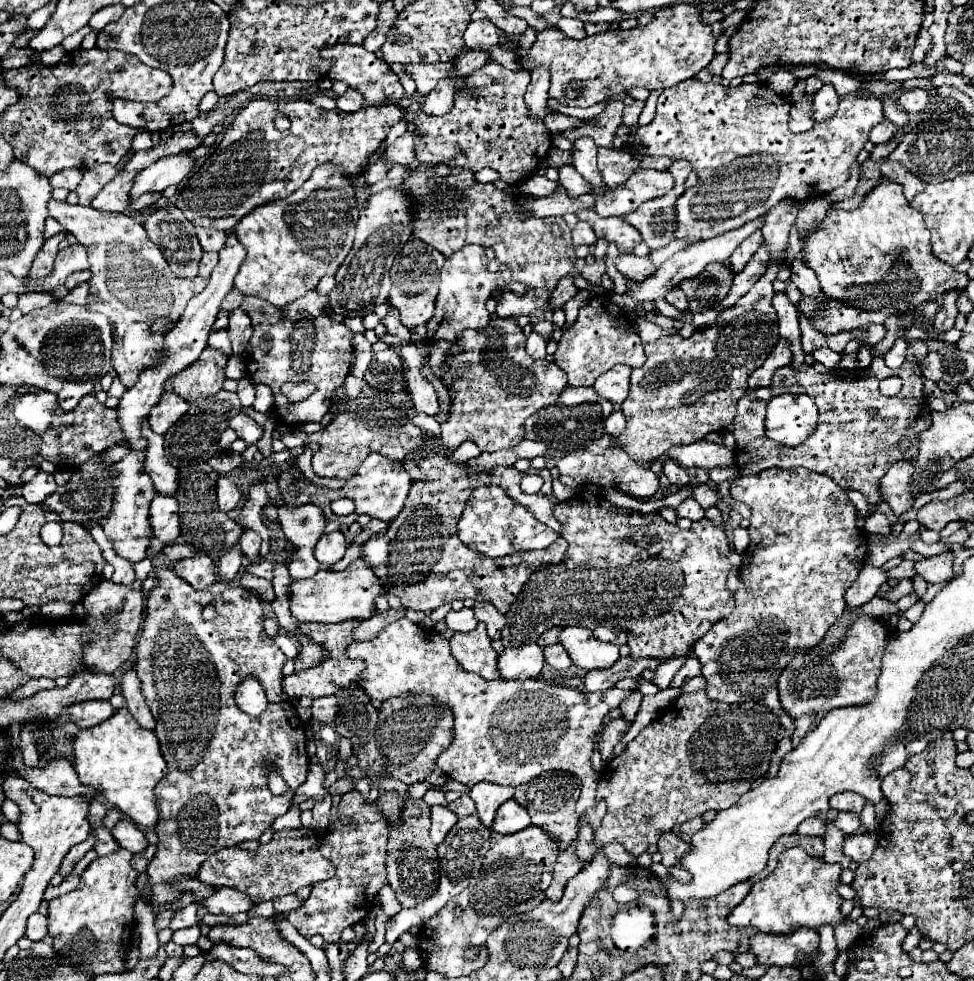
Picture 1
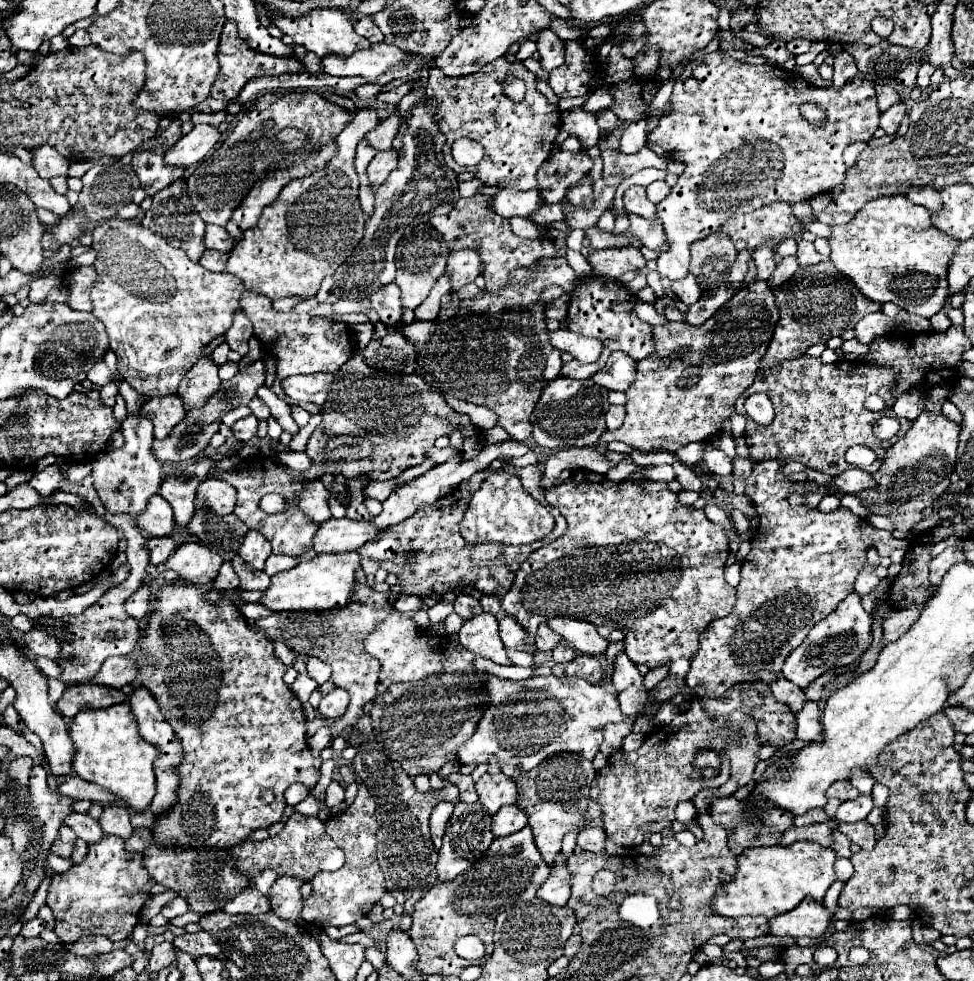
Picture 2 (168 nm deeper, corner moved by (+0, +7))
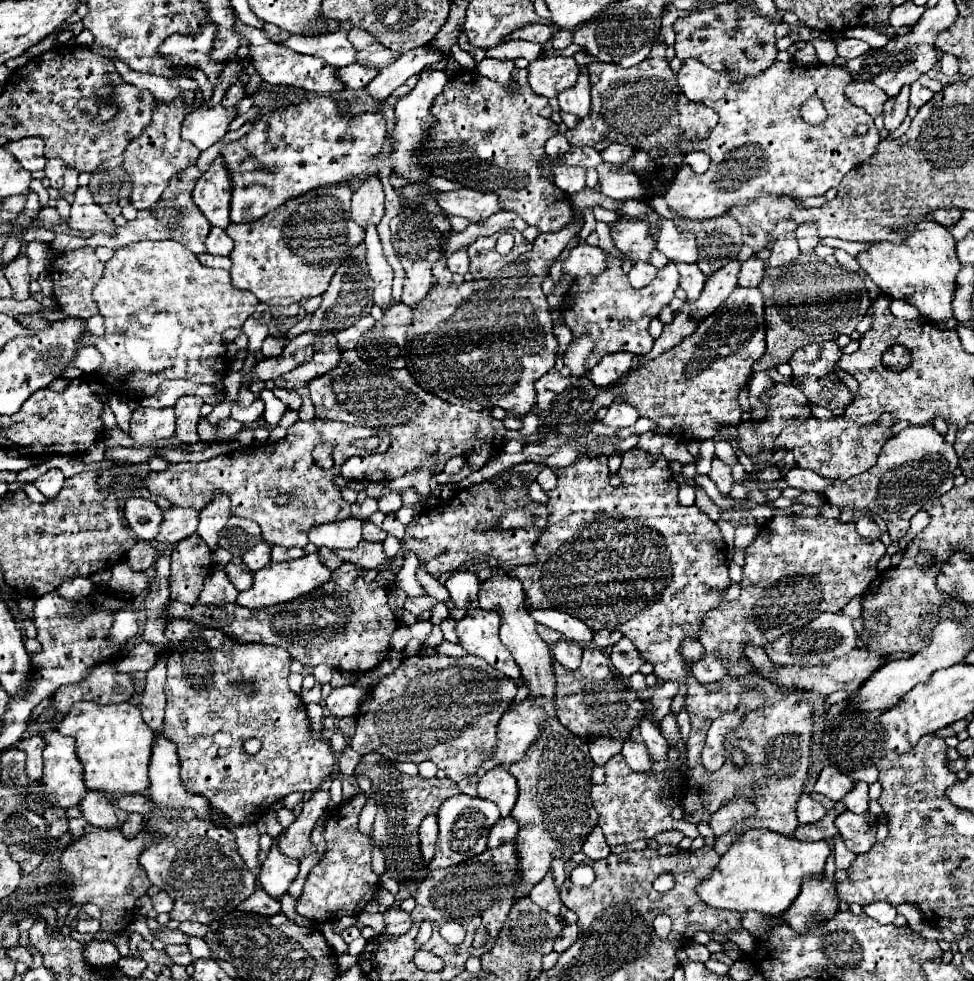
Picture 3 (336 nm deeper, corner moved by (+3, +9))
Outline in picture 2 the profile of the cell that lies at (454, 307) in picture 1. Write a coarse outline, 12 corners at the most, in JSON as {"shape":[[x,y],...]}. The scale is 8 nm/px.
{"shape":[[451,251],[447,271],[451,289],[473,283],[479,275],[479,253]]}

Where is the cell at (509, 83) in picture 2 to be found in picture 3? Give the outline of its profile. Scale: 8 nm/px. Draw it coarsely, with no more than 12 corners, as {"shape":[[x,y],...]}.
{"shape":[[486,57],[476,71],[508,93],[520,93],[512,79],[514,61]]}

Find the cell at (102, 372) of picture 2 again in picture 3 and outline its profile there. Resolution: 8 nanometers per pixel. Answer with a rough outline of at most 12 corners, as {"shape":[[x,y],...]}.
{"shape":[[82,347],[74,367],[85,374],[98,370],[102,355],[96,347]]}

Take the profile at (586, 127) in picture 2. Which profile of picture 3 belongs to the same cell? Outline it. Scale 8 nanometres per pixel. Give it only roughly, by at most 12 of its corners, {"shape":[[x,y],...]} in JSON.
{"shape":[[588,69],[580,81],[560,93],[560,109],[584,119],[590,113]]}

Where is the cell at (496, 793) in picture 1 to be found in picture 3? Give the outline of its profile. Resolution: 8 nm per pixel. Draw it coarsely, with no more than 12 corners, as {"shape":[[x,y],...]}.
{"shape":[[496,765],[480,779],[478,795],[508,817],[518,799],[516,779]]}

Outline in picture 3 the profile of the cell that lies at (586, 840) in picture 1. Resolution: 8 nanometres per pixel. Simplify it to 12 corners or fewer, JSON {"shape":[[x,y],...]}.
{"shape":[[594,827],[582,853],[592,859],[606,859],[610,847],[600,827]]}

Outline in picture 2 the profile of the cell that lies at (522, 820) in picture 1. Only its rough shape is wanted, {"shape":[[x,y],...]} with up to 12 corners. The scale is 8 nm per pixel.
{"shape":[[517,805],[493,815],[493,835],[507,837],[527,825]]}

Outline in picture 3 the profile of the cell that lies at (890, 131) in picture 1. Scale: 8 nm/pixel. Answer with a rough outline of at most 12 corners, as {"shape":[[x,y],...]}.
{"shape":[[910,87],[884,103],[884,127],[894,131],[906,119]]}

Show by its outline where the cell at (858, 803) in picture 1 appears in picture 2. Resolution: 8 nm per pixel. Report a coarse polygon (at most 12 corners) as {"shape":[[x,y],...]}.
{"shape":[[835,781],[827,797],[857,799],[859,791],[849,781]]}

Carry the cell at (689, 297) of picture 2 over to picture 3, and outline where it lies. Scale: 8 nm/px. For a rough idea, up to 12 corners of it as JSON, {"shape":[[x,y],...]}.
{"shape":[[676,263],[680,289],[696,301],[706,281],[694,263]]}

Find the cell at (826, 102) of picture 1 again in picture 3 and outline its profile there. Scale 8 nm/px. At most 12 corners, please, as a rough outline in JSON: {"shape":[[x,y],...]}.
{"shape":[[842,39],[836,45],[840,59],[860,57],[870,47],[858,39]]}

